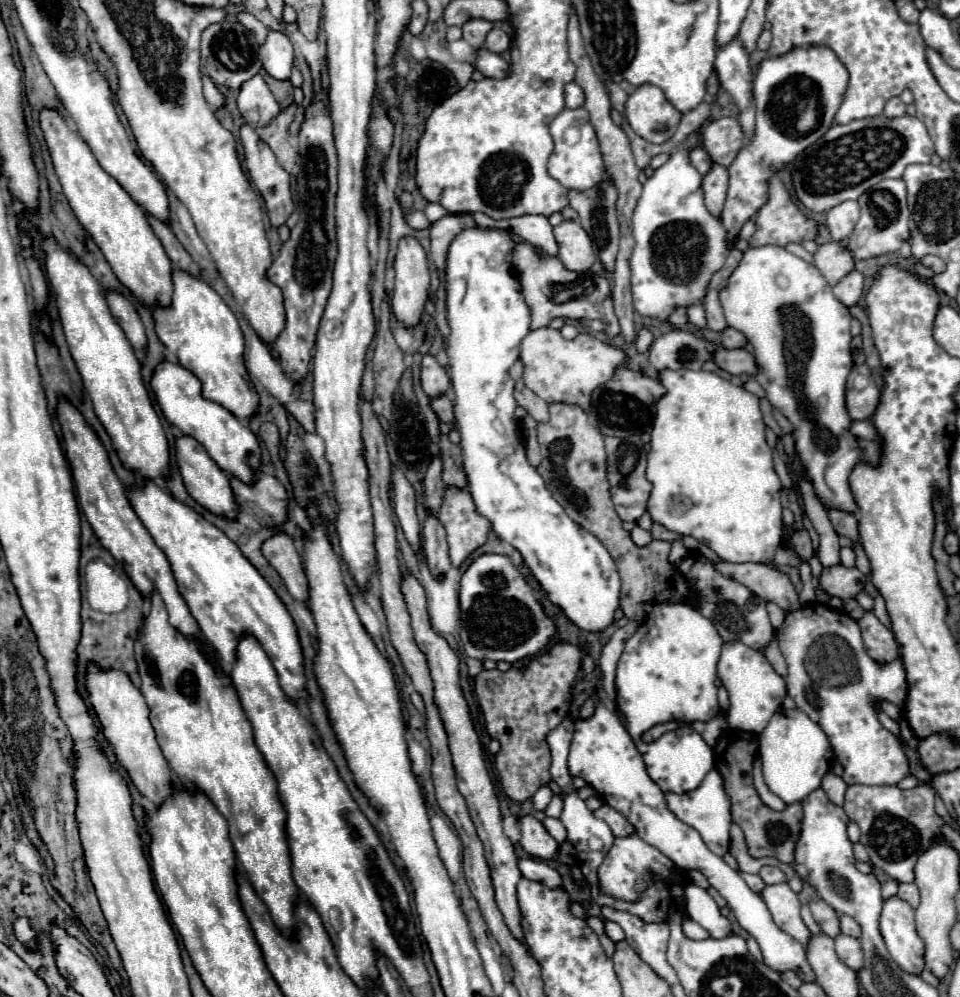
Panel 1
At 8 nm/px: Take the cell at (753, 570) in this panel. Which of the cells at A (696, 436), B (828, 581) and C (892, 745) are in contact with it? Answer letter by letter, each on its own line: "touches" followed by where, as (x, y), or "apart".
A: touches (746, 562)
B: apart
C: touches (794, 610)

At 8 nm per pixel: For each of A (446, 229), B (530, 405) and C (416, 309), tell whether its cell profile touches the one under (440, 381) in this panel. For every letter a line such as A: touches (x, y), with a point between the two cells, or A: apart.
A: apart
B: apart
C: apart

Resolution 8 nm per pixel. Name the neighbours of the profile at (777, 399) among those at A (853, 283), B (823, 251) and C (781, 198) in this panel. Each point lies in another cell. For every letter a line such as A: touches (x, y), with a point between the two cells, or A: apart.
A: touches (838, 298)
B: touches (821, 274)
C: touches (767, 244)

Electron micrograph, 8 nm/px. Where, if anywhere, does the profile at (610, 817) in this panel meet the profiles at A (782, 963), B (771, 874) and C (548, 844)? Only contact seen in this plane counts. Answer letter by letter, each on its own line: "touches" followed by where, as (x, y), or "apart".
A: touches (622, 816)
B: apart
C: apart

